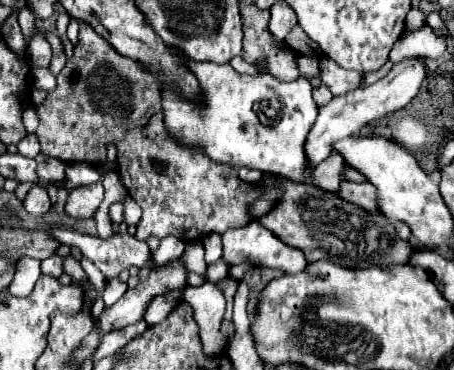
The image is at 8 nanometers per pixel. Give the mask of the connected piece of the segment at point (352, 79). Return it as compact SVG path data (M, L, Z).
M321 58L319 66L321 66L321 80L325 86L329 86L333 96L345 94L345 92L361 86L359 72L349 72L349 70L341 68L339 64L335 64L331 58Z

